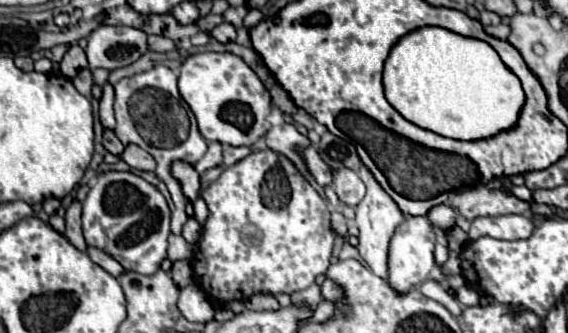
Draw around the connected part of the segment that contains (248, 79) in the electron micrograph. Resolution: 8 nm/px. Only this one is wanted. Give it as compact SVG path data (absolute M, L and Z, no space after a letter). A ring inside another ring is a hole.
M204 51L190 55L182 63L178 89L182 99L196 115L200 133L204 135L206 141L218 141L232 147L240 145L250 147L258 139L262 139L270 129L268 121L268 115L272 113L270 91L264 87L258 75L242 61L242 57L234 53Z

